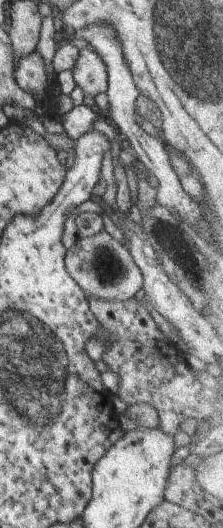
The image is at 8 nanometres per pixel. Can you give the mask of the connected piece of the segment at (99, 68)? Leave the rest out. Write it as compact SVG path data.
M79 49L78 59L71 69L72 79L85 95L97 96L107 90L106 64L90 49Z

